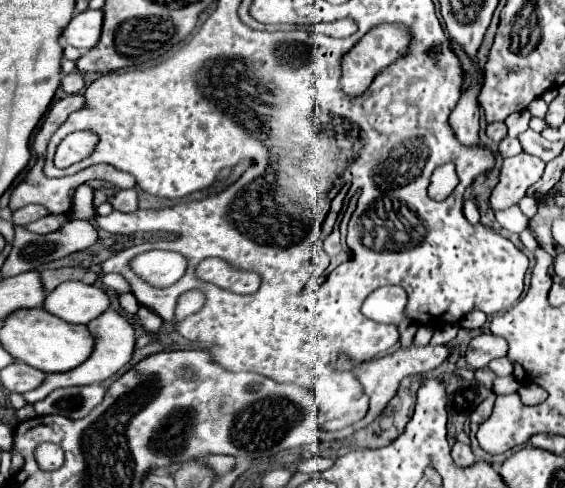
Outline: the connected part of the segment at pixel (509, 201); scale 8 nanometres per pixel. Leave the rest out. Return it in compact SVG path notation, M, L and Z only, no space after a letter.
M524 151L516 157L504 159L500 169L500 181L490 197L492 207L504 209L518 203L526 195L526 189L540 179L544 165L546 163L542 159L528 155Z

